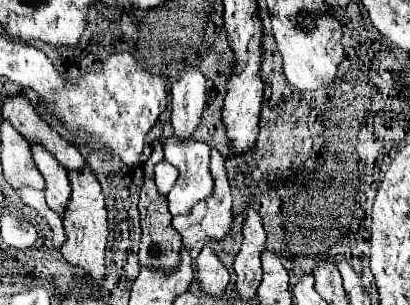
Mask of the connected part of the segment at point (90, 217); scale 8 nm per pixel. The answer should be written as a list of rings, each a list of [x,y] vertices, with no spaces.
[[[84,165],[80,171],[68,171],[72,193],[66,205],[64,213],[64,233],[66,243],[62,245],[62,255],[74,263],[84,267],[84,271],[94,279],[94,287],[98,289],[98,281],[104,277],[104,247],[108,237],[108,223],[106,223],[106,209],[104,209],[104,195],[100,191],[100,183],[90,169],[90,165]]]

